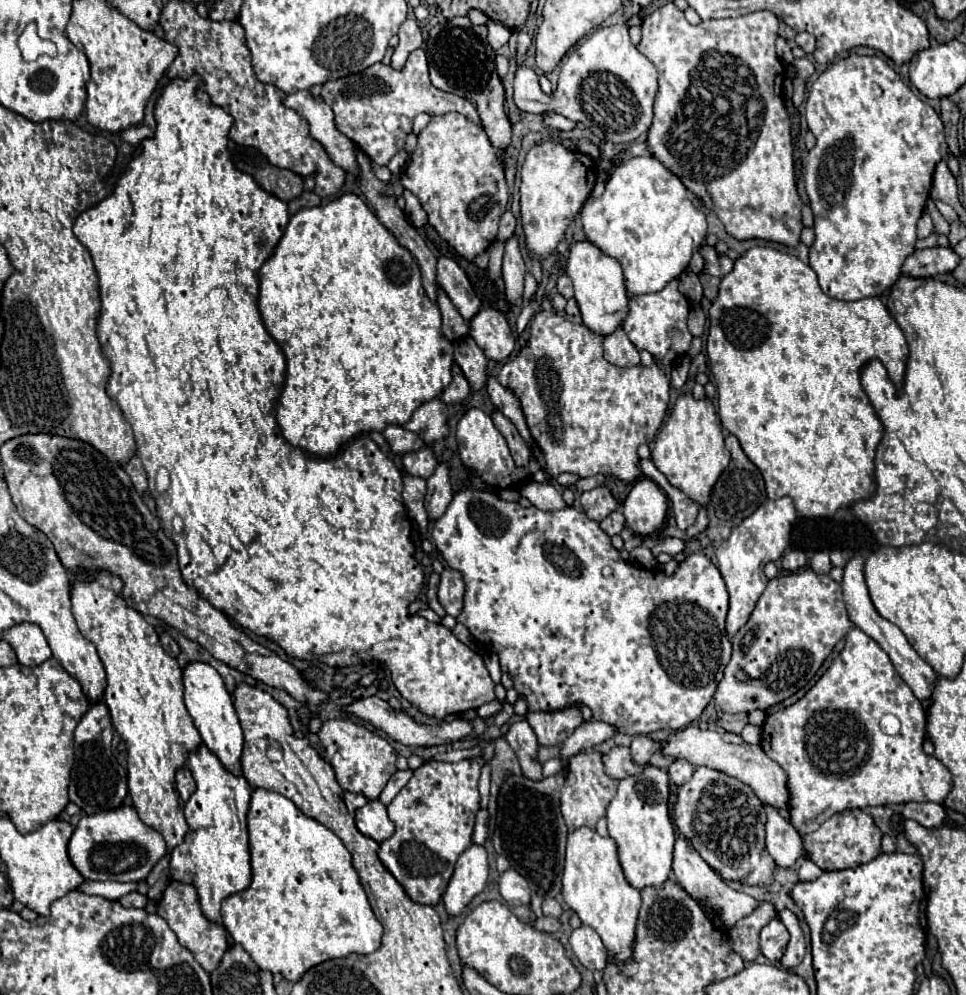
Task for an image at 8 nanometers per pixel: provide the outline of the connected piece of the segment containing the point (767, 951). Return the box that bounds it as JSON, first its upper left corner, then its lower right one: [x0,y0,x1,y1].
[761,918,789,962]

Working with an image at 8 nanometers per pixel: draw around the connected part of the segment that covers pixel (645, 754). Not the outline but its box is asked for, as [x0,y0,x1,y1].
[631,736,661,764]

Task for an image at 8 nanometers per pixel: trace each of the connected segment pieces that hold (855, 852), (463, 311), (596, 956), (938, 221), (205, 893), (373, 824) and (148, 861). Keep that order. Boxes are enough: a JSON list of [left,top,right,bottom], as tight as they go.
[[803,810,881,870],[437,256,481,322],[569,926,607,970],[927,200,950,235],[171,746,251,926],[355,800,395,842],[69,806,163,882]]

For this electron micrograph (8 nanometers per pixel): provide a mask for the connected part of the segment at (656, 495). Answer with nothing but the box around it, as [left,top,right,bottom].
[623,476,667,536]

